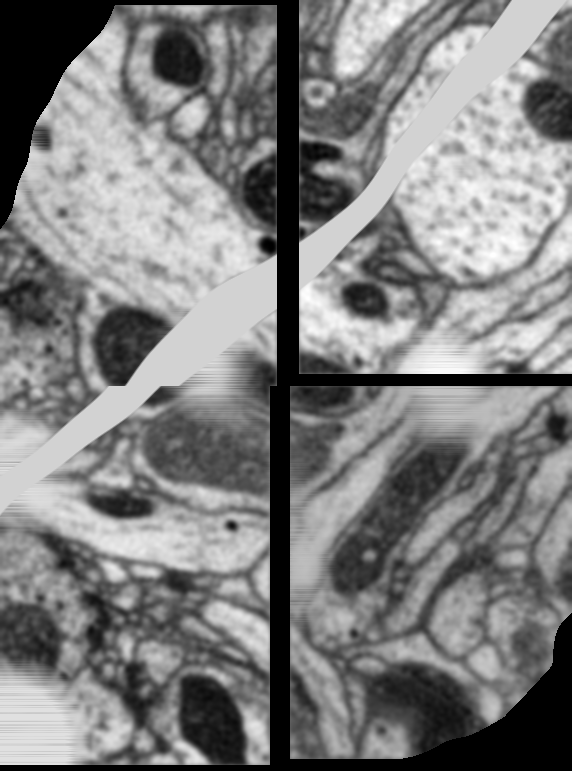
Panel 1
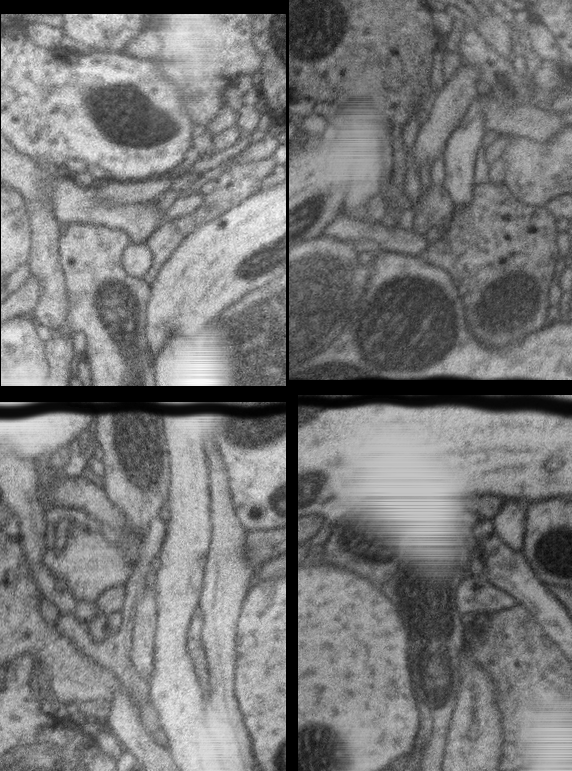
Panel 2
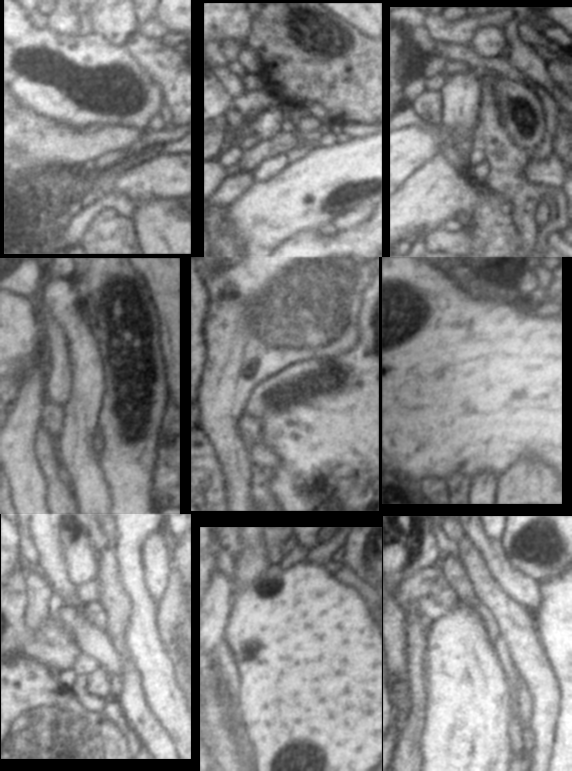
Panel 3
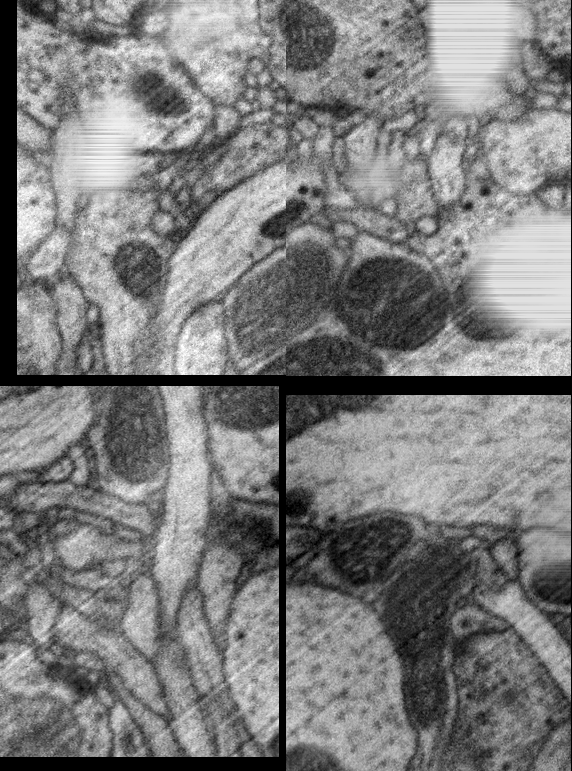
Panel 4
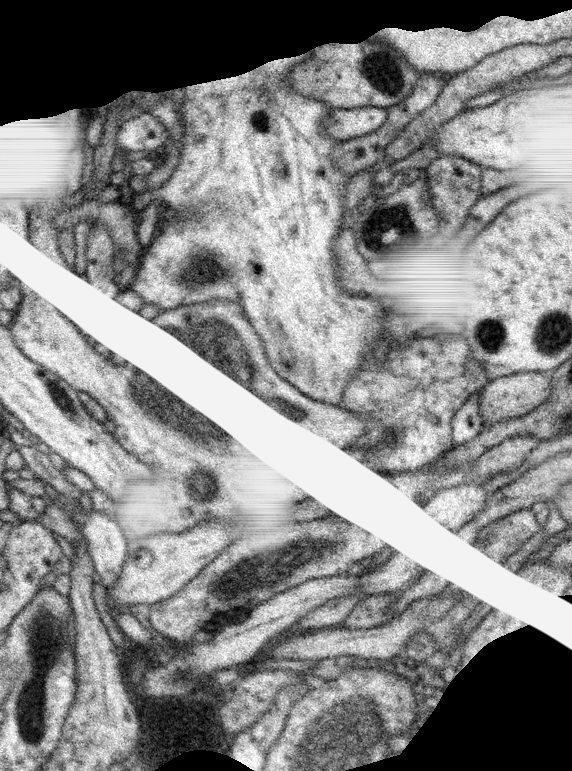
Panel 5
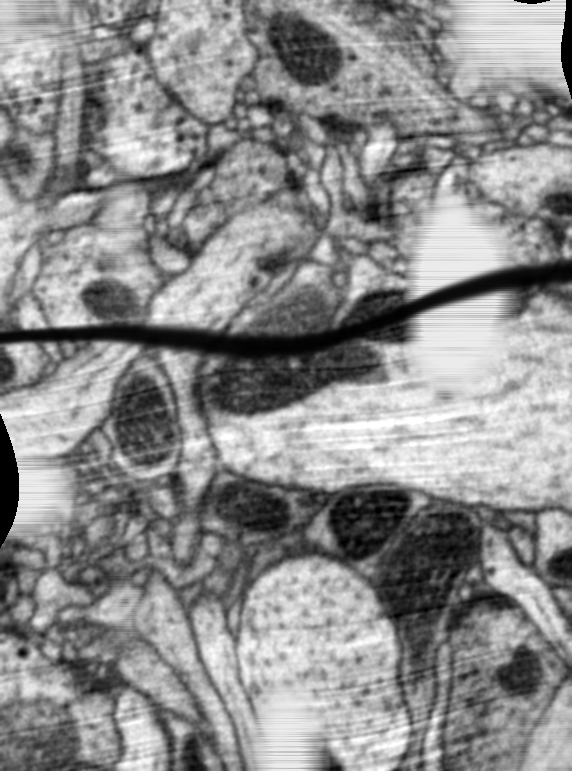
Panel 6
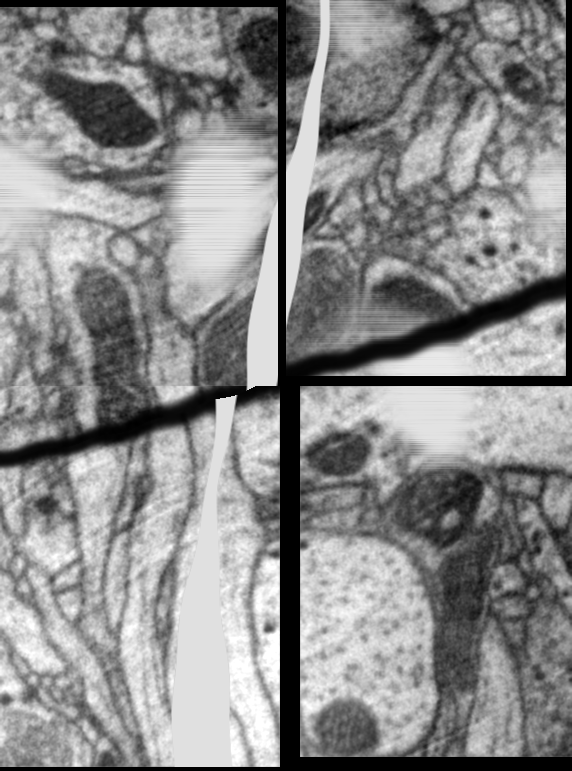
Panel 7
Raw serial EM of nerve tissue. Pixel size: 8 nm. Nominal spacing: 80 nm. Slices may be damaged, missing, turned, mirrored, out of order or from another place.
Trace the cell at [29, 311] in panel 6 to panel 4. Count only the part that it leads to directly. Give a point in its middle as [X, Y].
[71, 307]

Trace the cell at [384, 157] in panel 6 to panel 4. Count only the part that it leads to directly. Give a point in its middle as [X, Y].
[360, 144]

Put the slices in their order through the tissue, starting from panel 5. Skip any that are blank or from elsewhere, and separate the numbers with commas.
5, 3, 1, 7, 2, 4, 6

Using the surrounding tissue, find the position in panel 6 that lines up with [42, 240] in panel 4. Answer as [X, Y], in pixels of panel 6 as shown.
[8, 275]

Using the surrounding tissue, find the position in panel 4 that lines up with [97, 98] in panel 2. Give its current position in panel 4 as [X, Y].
[122, 77]

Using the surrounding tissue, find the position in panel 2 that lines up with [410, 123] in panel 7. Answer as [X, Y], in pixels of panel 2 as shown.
[416, 111]

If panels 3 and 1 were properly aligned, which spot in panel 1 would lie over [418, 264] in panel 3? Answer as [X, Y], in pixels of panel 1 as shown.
[87, 371]

